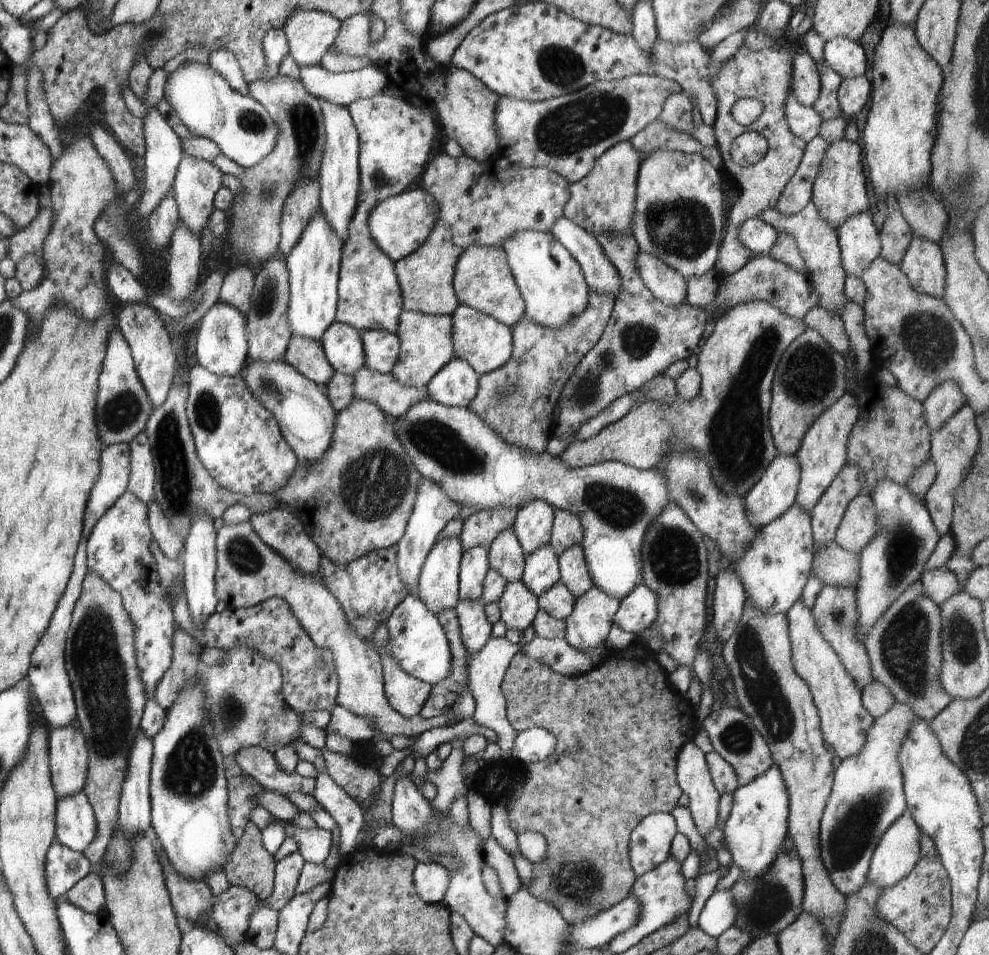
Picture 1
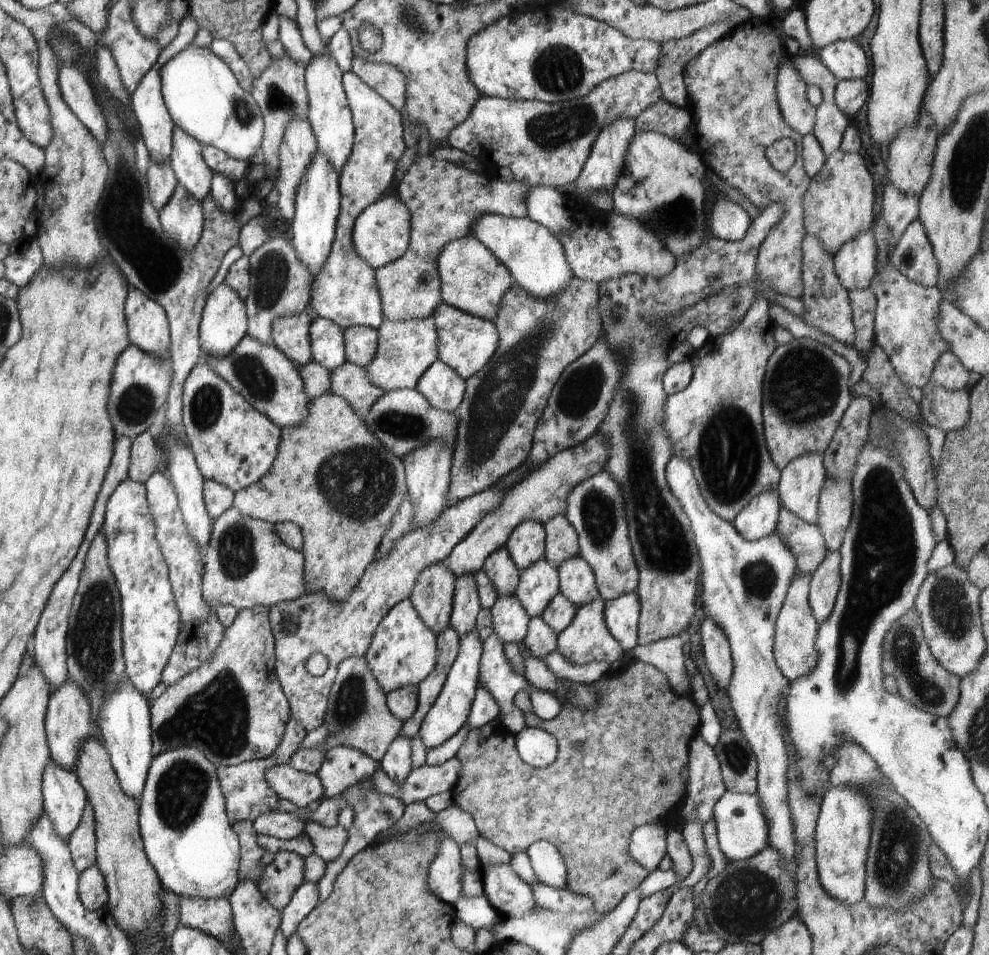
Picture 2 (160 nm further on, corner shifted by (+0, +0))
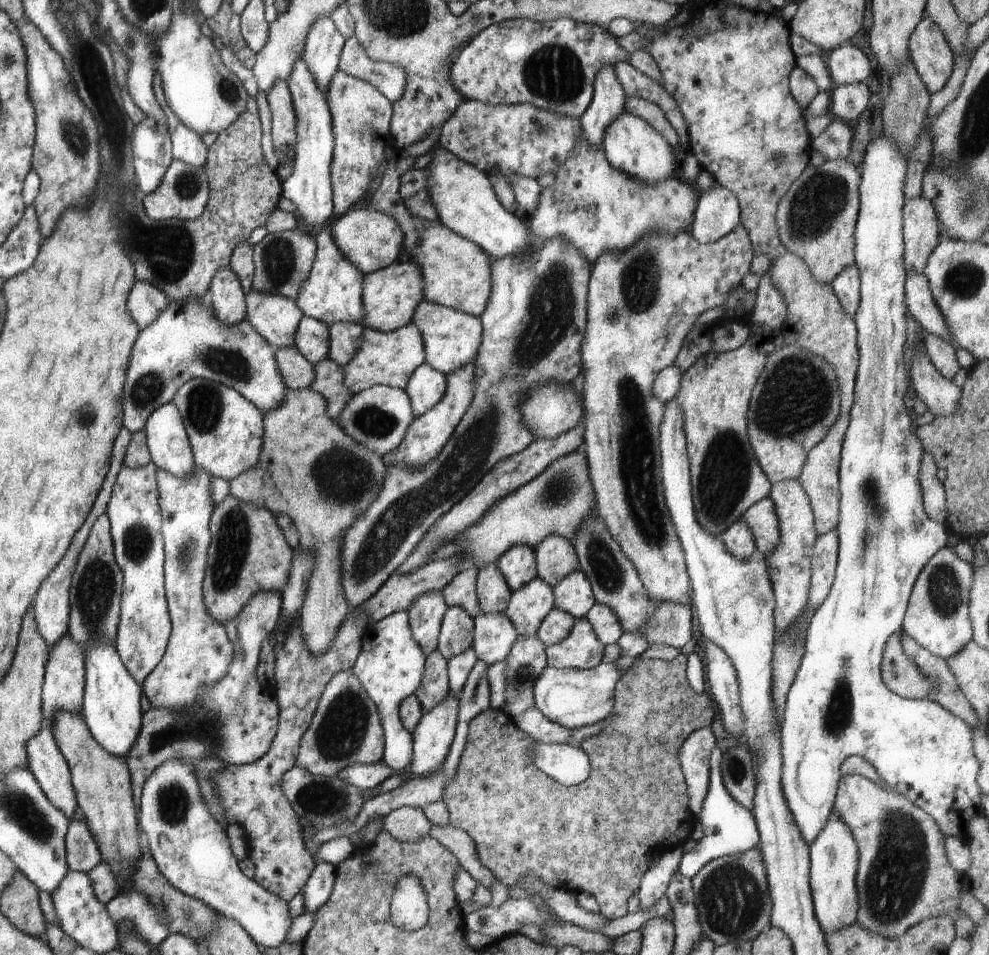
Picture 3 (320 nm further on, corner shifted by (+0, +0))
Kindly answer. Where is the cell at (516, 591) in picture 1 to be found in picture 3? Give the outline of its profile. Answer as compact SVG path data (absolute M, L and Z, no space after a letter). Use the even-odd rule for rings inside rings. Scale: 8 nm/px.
M505 612L480 614L475 617L471 647L477 660L489 667L506 660L518 637Z

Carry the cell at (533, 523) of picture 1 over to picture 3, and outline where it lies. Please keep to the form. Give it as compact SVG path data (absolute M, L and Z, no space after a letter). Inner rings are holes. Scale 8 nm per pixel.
M513 546L498 559L496 565L511 593L537 577L535 550L529 546Z

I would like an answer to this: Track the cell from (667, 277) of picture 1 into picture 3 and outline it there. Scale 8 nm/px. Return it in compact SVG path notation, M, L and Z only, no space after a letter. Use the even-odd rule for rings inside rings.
M580 131L577 134L577 143L575 144L575 149L573 153L569 154L569 157L558 166L558 168L553 172L555 176L554 184L548 186L547 188L542 188L540 194L538 195L538 202L535 206L534 212L531 214L529 226L535 235L547 238L562 237L565 241L568 241L575 249L581 252L581 255L591 264L595 263L599 254L604 251L623 251L629 249L630 245L634 244L638 238L643 237L645 234L653 233L658 231L659 233L679 233L680 231L689 230L691 222L693 221L693 214L696 210L696 205L698 204L698 194L695 190L695 186L687 185L682 182L680 177L670 177L663 181L646 182L637 179L636 177L631 177L625 172L616 170L605 158L603 149L599 149L594 145L589 143L589 140L585 137L585 134Z

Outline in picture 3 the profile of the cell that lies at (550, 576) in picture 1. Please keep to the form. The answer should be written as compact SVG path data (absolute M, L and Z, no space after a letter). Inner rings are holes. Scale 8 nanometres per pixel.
M536 577L511 594L505 615L518 636L536 635L544 617L554 608L553 588Z

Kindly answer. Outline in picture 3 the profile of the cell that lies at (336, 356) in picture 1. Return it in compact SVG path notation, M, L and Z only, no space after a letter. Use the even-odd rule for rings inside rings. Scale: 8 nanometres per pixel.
M306 315L298 323L293 346L311 365L327 358L329 349L327 328L327 324Z

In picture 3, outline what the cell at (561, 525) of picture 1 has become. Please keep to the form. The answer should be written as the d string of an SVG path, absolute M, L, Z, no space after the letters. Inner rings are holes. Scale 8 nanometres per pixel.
M550 535L535 550L537 577L554 588L563 578L579 569L574 542Z

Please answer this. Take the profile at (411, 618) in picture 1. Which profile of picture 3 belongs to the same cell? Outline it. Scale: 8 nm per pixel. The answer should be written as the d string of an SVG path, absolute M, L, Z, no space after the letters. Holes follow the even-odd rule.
M398 611L375 622L364 632L360 654L351 668L368 698L377 706L385 736L383 762L394 771L406 768L413 757L413 738L400 720L399 706L406 697L414 695L420 686L425 660L425 654L415 643L409 629L408 613Z

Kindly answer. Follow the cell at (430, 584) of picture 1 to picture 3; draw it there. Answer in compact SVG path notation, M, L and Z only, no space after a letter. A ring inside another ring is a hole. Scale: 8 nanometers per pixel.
M432 591L423 594L412 602L407 610L409 616L409 629L415 643L426 658L437 648L437 638L448 610L441 592Z

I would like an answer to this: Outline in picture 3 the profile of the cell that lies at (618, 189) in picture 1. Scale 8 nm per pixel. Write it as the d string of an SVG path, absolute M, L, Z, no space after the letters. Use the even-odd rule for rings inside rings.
M602 65L595 74L593 82L593 97L586 112L579 118L581 130L591 145L603 148L603 134L609 122L612 122L619 114L625 110L625 92L618 82L614 67L612 65Z

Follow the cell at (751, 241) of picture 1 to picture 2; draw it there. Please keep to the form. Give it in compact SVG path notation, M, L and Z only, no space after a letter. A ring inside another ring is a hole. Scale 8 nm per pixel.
M722 192L716 193L716 202L709 216L709 231L715 238L730 242L742 240L752 221L740 204L728 200Z

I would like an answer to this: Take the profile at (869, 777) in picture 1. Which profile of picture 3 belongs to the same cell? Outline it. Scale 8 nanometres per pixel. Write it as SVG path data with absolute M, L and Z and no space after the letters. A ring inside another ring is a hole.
M832 812L826 826L809 846L809 885L816 920L829 937L857 922L858 897L855 876L858 849L849 826Z

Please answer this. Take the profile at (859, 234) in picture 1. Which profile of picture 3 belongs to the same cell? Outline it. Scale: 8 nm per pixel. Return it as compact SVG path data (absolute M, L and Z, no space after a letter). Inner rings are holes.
M852 264L838 273L830 285L844 312L851 317L854 316L861 301L860 277L856 264Z

